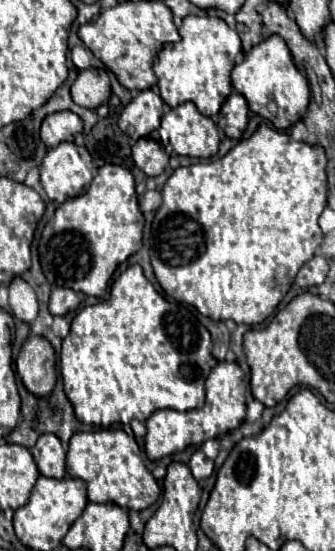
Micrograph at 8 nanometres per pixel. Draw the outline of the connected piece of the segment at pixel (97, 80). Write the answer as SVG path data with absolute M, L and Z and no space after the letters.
M84 69L72 85L72 99L76 105L96 109L110 99L110 77L106 69Z

